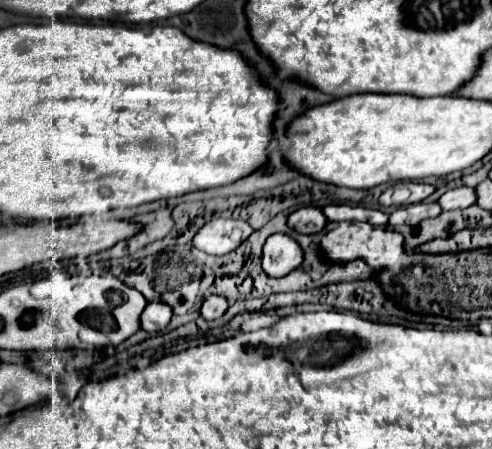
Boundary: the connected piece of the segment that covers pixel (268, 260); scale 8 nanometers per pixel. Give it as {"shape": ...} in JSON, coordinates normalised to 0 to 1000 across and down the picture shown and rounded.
{"shape":[[[553,521],[537,543],[533,597],[553,619],[573,619],[614,588],[614,552],[585,521]]]}

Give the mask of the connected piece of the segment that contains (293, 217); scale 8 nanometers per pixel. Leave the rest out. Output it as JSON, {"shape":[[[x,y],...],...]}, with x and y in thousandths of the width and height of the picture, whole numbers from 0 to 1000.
{"shape":[[[618,459],[585,481],[585,503],[610,521],[646,521],[663,503],[663,481],[642,459]]]}

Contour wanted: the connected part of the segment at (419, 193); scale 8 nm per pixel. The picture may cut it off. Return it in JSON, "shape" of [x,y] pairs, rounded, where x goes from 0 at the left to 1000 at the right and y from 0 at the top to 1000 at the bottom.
{"shape":[[[825,405],[821,410],[829,423],[833,423],[833,441],[829,441],[829,454],[846,454],[846,450],[858,450],[862,441],[870,441],[886,419],[874,414],[874,410],[858,410],[858,405]]]}

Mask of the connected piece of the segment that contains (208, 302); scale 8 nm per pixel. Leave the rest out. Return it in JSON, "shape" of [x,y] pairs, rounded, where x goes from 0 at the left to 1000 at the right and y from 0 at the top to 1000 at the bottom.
{"shape":[[[431,655],[431,659],[423,659],[423,664],[415,668],[415,677],[411,677],[411,686],[407,686],[407,699],[411,699],[411,708],[419,708],[419,713],[439,713],[439,708],[447,708],[447,704],[459,695],[459,686],[463,686],[463,668],[459,668],[455,659]]]}

